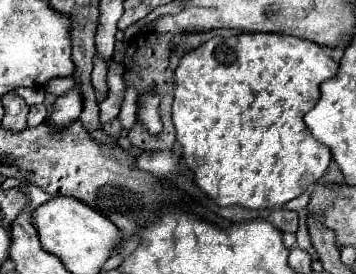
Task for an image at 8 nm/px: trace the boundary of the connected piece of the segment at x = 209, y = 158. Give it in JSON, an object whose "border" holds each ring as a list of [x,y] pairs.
{"border":[[[236,34],[230,38],[212,38],[200,48],[188,52],[178,68],[176,68],[176,90],[174,90],[174,102],[172,102],[172,122],[176,128],[176,140],[182,146],[182,162],[188,166],[188,170],[194,174],[194,182],[218,204],[218,206],[244,206],[250,210],[266,210],[266,208],[280,208],[292,198],[304,194],[312,184],[316,184],[324,170],[328,168],[332,156],[330,150],[314,140],[310,130],[304,124],[304,114],[314,108],[314,104],[320,98],[318,86],[324,80],[330,80],[338,74],[338,62],[334,62],[320,44],[314,44],[312,40],[296,38],[296,36],[286,36],[286,34]]]}

